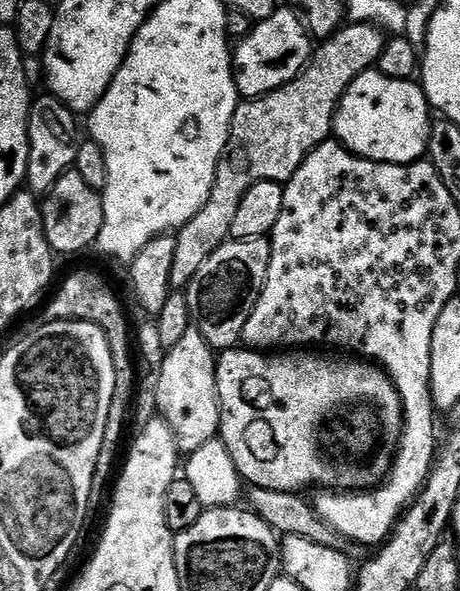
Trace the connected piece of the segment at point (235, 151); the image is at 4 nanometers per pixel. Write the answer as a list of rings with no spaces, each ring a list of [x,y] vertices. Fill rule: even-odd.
[[[363,21],[344,24],[335,30],[330,37],[326,38],[322,43],[314,46],[309,63],[299,72],[297,79],[293,79],[289,83],[285,83],[285,87],[281,87],[272,93],[266,93],[263,97],[253,97],[250,99],[240,100],[239,105],[235,109],[233,115],[233,123],[229,131],[229,139],[225,143],[225,151],[219,160],[217,167],[217,175],[213,179],[213,191],[209,191],[209,199],[205,203],[205,207],[201,207],[201,211],[197,211],[197,215],[193,215],[193,219],[189,219],[189,223],[185,223],[174,234],[175,254],[173,255],[173,269],[171,271],[171,286],[175,291],[186,290],[187,284],[193,279],[193,275],[197,275],[197,271],[201,271],[201,267],[205,263],[205,259],[209,259],[209,255],[213,255],[213,251],[217,251],[217,247],[221,247],[224,241],[231,237],[231,227],[233,218],[237,215],[237,206],[241,203],[241,199],[245,195],[245,191],[249,191],[249,187],[253,187],[253,183],[261,183],[262,181],[277,181],[286,183],[287,180],[297,171],[297,167],[301,167],[301,163],[307,158],[321,142],[328,140],[332,136],[333,126],[335,123],[335,109],[339,106],[339,99],[345,95],[345,91],[353,83],[353,79],[357,79],[357,75],[374,70],[379,64],[379,56],[383,50],[385,40],[384,30],[377,25],[367,25]]]

